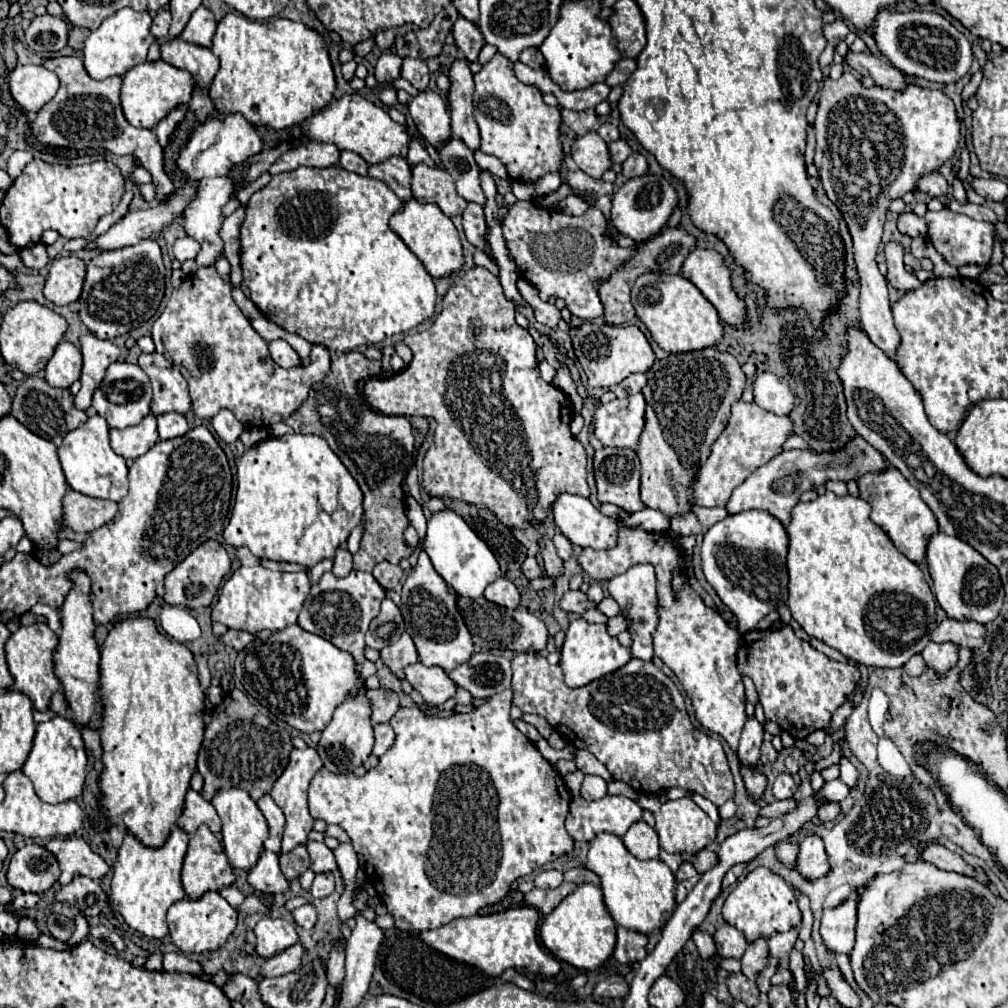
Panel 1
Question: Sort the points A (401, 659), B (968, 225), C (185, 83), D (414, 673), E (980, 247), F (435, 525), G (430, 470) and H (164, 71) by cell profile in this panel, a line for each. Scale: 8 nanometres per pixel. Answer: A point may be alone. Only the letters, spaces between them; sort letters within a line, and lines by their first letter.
A
B E
C H
D
F
G

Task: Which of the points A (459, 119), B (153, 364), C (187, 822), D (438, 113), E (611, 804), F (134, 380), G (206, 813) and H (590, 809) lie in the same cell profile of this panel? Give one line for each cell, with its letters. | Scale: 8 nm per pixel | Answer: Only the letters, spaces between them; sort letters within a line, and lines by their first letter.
A
B
C G
D
E H
F

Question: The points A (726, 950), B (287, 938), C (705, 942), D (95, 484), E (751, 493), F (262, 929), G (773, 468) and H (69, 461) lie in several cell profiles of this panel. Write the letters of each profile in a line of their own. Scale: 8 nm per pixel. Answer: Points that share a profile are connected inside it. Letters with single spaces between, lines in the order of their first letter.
A
B F
C
D H
E G

